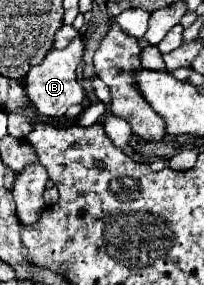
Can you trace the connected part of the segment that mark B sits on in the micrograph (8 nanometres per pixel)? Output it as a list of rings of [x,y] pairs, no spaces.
[[[78,37],[70,41],[70,45],[62,51],[52,49],[42,65],[30,69],[30,73],[24,79],[24,89],[26,89],[26,97],[30,99],[30,103],[36,107],[40,115],[62,117],[68,111],[68,107],[84,103],[84,91],[76,81],[76,65],[80,63],[82,53],[84,53],[84,39]]]

